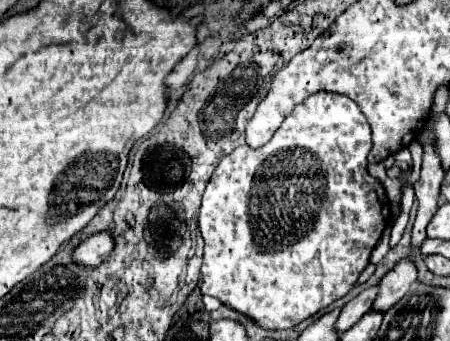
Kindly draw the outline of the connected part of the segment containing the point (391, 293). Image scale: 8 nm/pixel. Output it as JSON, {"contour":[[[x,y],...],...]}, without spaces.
{"contour":[[[402,259],[378,287],[378,295],[372,303],[372,311],[386,313],[392,305],[396,305],[416,283],[416,267],[410,259]]]}

